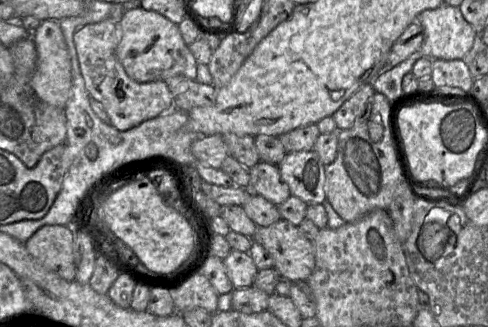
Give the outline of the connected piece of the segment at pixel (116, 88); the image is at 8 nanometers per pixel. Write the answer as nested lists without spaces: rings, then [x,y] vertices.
[[[109,20],[80,27],[73,36],[80,70],[90,97],[103,105],[110,125],[119,131],[127,131],[170,111],[173,98],[165,81],[138,83],[127,75],[116,56],[119,41],[119,27],[116,21]]]

